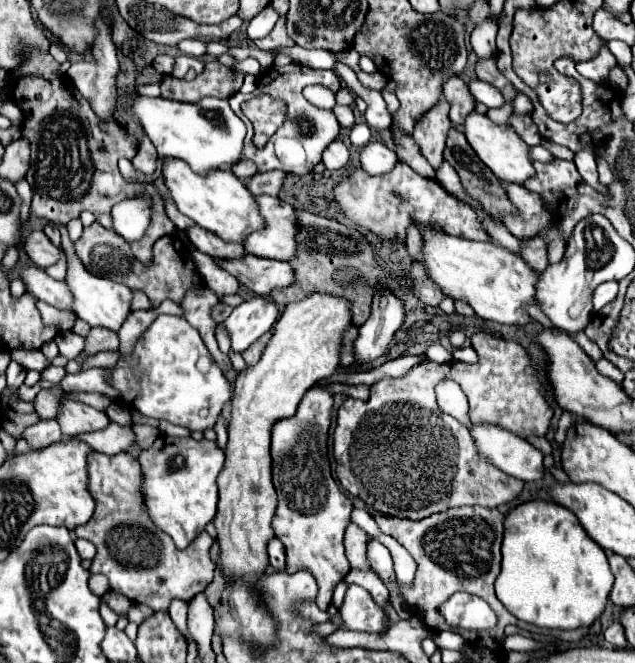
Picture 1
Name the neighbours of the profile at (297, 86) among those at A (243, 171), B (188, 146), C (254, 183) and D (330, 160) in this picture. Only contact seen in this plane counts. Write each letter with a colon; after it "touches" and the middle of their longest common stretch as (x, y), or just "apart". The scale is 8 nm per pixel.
A: touches (253, 161)
B: touches (243, 122)
C: touches (274, 169)
D: touches (326, 148)

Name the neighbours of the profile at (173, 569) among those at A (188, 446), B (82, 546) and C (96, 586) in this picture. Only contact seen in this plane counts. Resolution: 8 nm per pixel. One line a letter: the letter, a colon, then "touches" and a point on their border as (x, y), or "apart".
A: touches (153, 520)
B: touches (90, 542)
C: touches (104, 575)

